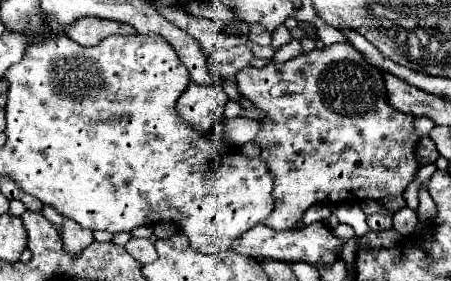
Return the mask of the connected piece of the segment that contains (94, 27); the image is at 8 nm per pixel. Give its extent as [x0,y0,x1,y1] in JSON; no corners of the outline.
[68,18,136,46]

